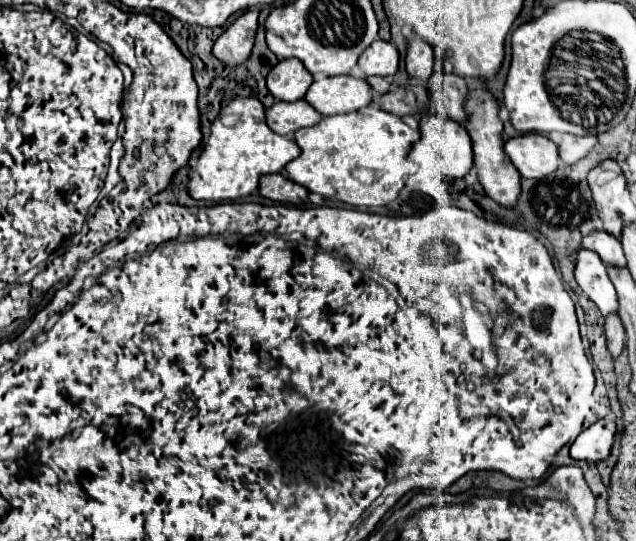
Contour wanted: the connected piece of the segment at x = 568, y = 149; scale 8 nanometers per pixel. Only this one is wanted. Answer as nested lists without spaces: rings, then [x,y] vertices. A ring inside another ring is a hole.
[[[564,135],[562,143],[560,143],[560,159],[568,165],[578,163],[582,157],[586,157],[586,153],[598,143],[598,139],[594,135],[586,135],[586,137],[576,137],[576,135]]]

